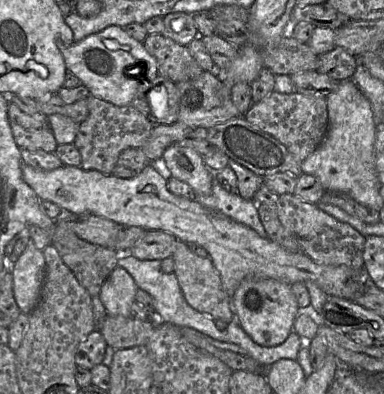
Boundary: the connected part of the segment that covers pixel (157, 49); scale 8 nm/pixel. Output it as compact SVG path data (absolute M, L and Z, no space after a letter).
M148 34L143 44L156 58L159 75L175 84L195 79L204 72L187 46L179 45L163 34Z

